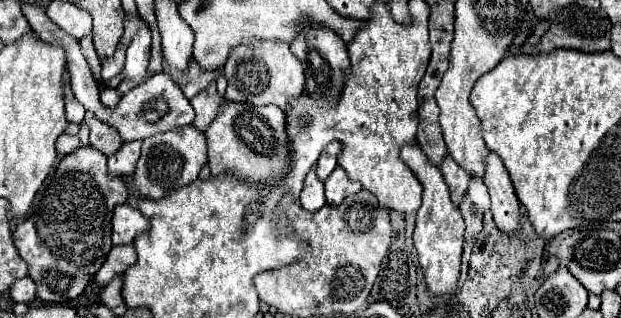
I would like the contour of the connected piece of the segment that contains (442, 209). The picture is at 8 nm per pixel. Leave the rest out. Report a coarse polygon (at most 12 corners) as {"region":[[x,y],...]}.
{"region":[[419,144],[401,148],[423,184],[415,248],[431,294],[455,290],[463,216]]}

